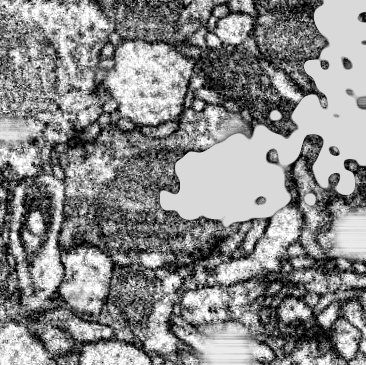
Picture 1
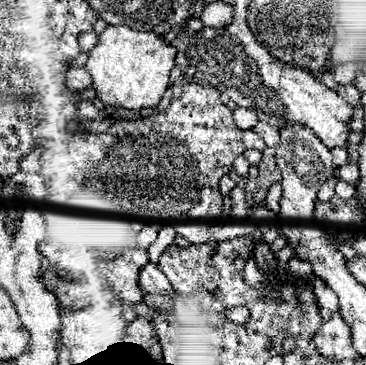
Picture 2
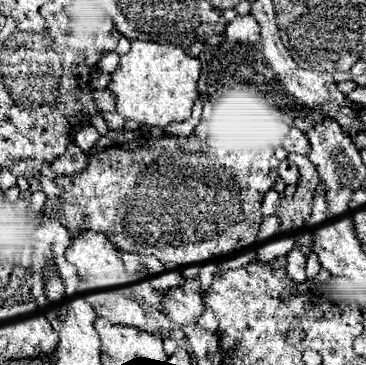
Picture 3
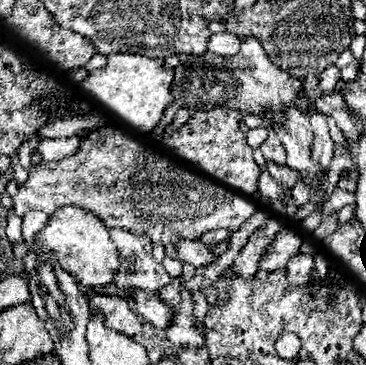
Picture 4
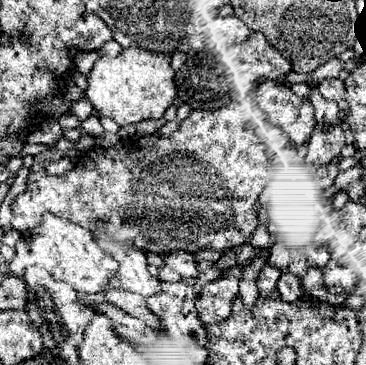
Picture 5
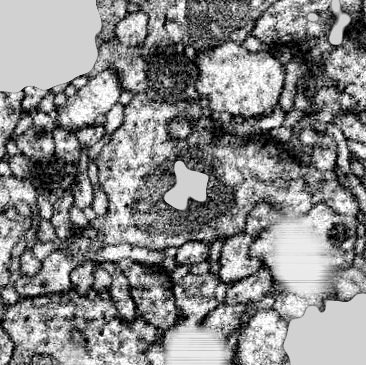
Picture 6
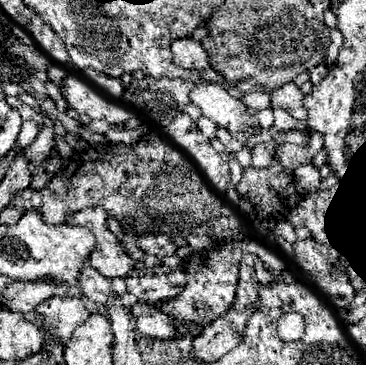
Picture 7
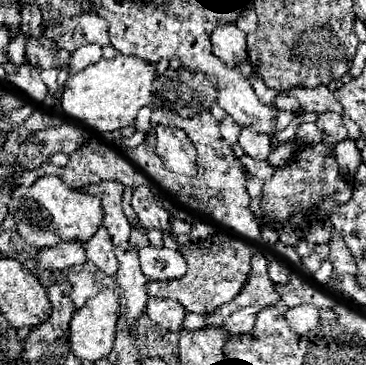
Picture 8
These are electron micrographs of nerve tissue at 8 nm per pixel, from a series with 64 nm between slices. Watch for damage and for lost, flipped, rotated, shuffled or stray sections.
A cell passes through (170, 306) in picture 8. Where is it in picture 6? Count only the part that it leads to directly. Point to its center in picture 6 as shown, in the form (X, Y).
(219, 324)

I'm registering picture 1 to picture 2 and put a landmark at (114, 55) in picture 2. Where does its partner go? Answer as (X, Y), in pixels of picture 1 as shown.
(129, 70)

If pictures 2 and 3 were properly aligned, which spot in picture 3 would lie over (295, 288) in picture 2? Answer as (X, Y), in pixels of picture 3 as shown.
(331, 303)

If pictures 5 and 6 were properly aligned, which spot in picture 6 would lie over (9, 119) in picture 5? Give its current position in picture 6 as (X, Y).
(359, 112)

